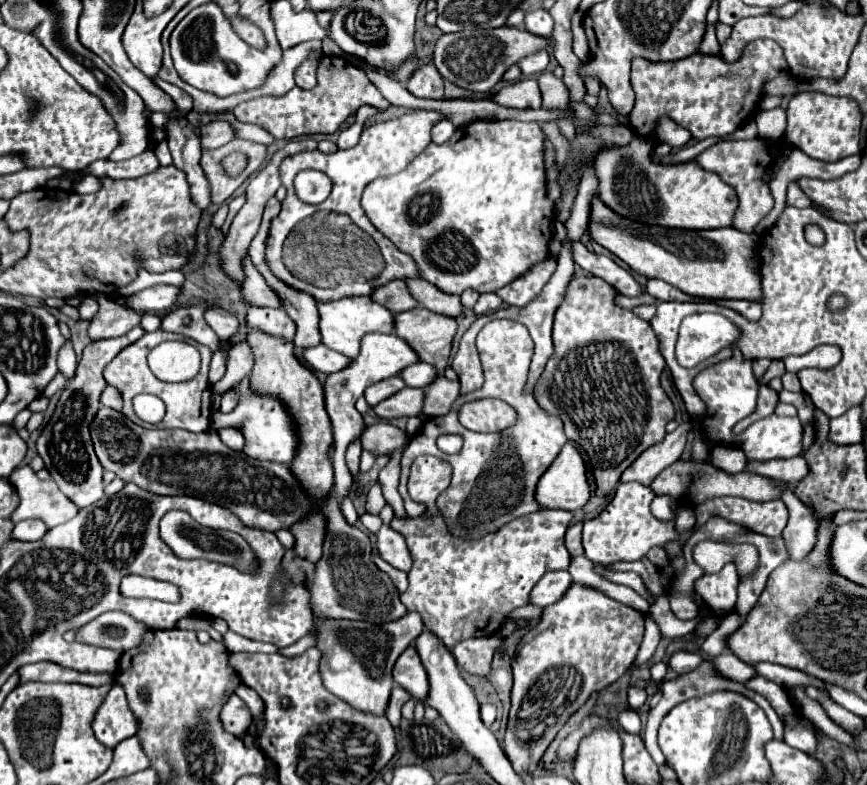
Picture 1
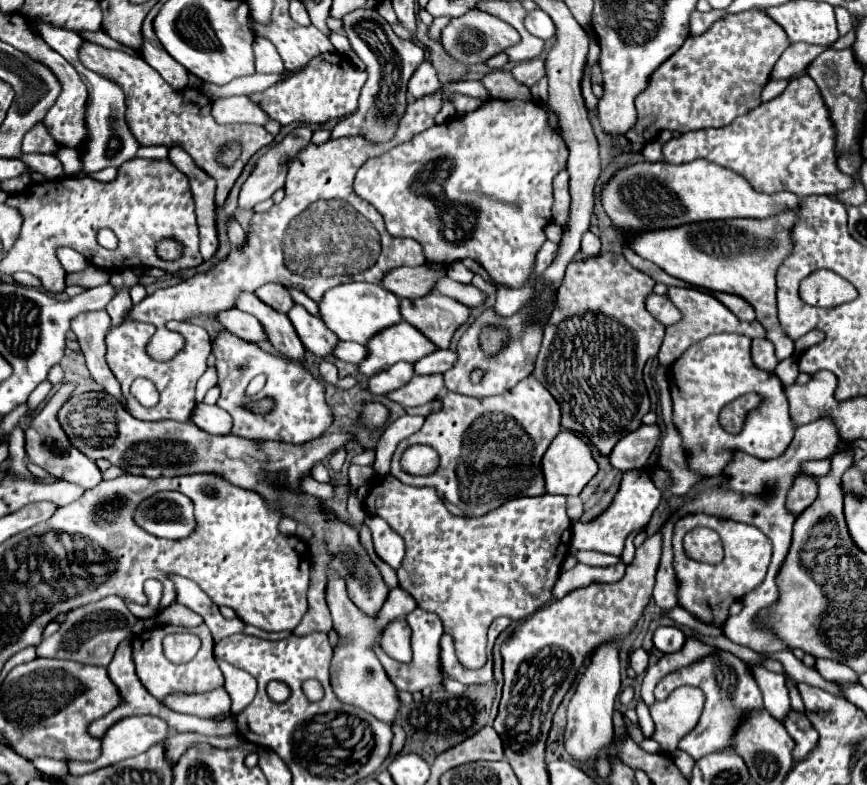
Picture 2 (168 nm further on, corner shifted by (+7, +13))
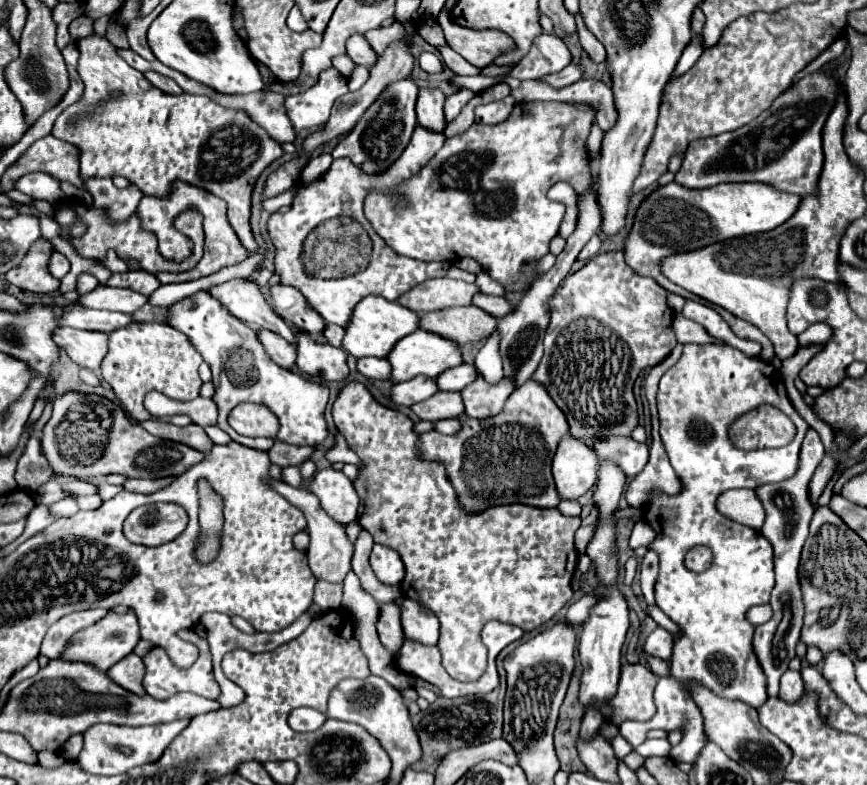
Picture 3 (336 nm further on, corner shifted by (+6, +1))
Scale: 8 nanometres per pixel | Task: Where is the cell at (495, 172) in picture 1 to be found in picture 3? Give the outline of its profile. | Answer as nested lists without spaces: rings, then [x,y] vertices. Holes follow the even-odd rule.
[[[555,101],[517,103],[503,123],[473,123],[465,133],[447,139],[419,173],[401,181],[397,187],[387,191],[371,189],[365,197],[365,217],[385,243],[401,255],[445,263],[471,257],[493,281],[505,287],[505,293],[521,293],[537,277],[537,263],[549,253],[549,241],[559,233],[559,223],[565,213],[561,203],[547,199],[547,191],[557,181],[567,181],[577,193],[591,183],[585,141],[593,123],[593,109],[583,105]]]

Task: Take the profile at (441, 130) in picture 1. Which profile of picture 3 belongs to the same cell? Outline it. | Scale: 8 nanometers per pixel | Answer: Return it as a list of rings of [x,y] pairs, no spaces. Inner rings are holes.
[[[459,89],[453,95],[449,95],[444,103],[445,121],[451,123],[473,97],[475,97],[475,93],[471,89]]]

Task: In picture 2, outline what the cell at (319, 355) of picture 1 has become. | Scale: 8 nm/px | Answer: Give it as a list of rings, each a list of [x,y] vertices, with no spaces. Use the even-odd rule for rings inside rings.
[[[340,341],[338,347],[334,349],[334,357],[342,359],[342,361],[350,361],[350,363],[360,363],[360,361],[364,361],[364,357],[368,357],[368,349],[366,349],[366,345],[360,345],[360,343]]]

